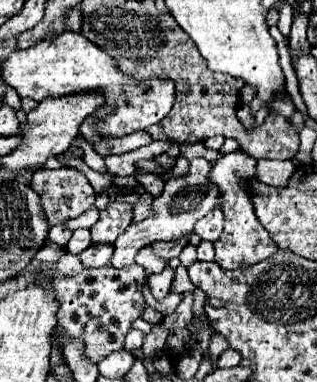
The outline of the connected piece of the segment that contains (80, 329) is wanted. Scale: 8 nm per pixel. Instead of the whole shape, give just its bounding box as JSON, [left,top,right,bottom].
[49,251,145,363]

